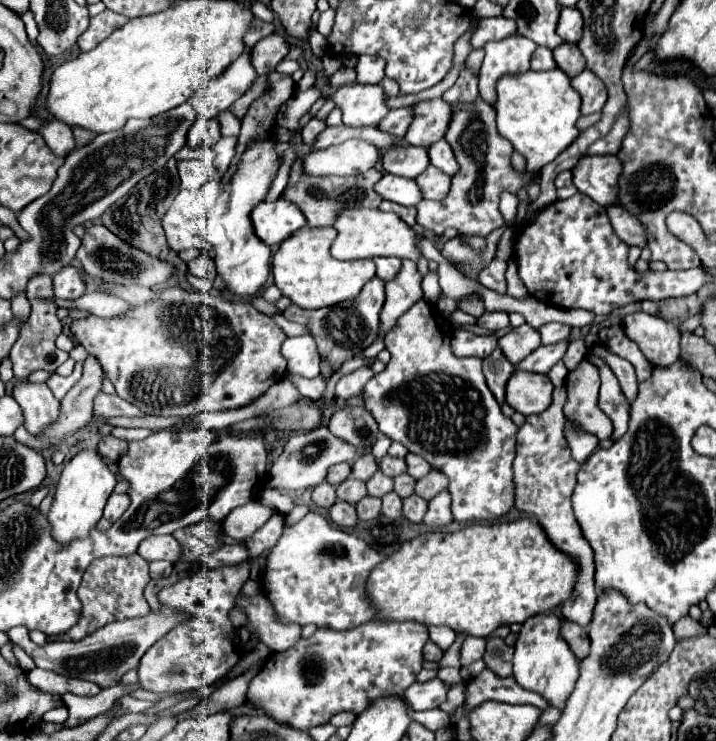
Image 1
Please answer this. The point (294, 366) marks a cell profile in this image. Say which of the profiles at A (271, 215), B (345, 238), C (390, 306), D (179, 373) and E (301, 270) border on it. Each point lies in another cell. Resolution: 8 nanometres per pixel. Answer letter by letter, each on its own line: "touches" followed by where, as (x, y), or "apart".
A: apart
B: apart
C: apart
D: touches (283, 355)
E: apart

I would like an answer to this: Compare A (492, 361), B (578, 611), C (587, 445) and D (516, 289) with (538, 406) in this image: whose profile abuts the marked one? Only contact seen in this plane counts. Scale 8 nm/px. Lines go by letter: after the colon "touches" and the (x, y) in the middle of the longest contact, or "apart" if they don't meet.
A: touches (506, 385)
B: touches (546, 408)
C: apart
D: apart

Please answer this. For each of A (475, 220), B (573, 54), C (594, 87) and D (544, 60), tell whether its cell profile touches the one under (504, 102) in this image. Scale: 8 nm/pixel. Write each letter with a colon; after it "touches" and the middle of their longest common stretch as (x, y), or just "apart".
A: touches (499, 133)
B: touches (564, 72)
C: touches (579, 96)
D: touches (543, 70)

